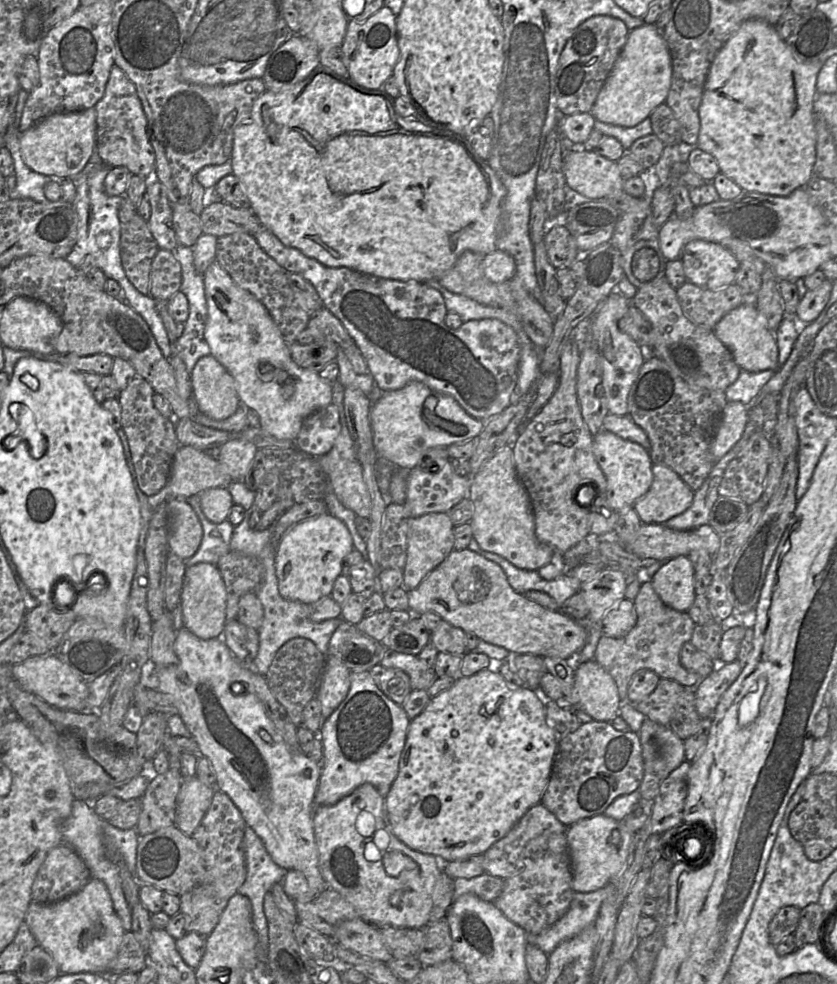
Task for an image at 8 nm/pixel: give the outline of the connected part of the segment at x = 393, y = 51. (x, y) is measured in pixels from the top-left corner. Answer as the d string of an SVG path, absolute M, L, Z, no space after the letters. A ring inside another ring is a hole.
M383 6L363 22L350 20L340 51L352 82L369 90L382 88L392 76L399 59L396 16L388 7Z

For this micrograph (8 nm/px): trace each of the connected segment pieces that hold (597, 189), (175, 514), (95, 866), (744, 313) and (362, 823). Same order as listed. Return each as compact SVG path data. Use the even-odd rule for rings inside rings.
M568 150L564 157L564 174L569 188L591 200L605 199L624 190L617 161L595 151Z
M170 498L167 503L168 550L184 560L198 550L202 538L201 522L186 499Z
M74 800L71 815L63 823L62 835L63 841L69 844L84 860L92 877L105 883L124 930L131 931L131 908L122 888L120 865L127 867L131 873L136 874L136 854L139 839L136 829L122 830L116 828L95 813L91 802Z
M743 303L727 313L713 328L716 337L728 348L741 370L760 372L776 371L778 362L778 347L774 333L766 326L756 306Z
M362 784L334 805L315 807L313 830L319 868L327 888L338 892L349 902L358 918L378 928L425 929L429 925L432 894L443 871L443 864L432 855L410 849L395 836L388 820L384 798L375 786Z

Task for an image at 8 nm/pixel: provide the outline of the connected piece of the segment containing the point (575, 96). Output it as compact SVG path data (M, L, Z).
M608 15L590 17L574 30L561 52L554 80L556 104L562 116L591 112L629 32L623 21Z

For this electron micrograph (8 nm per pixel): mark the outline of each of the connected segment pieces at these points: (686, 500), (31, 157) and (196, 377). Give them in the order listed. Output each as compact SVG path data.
M665 464L652 466L653 482L649 490L633 505L644 524L664 524L689 508L694 491Z
M95 108L52 113L20 133L19 142L22 158L33 171L51 177L73 177L84 169L96 148Z
M212 355L201 357L190 374L193 401L200 413L214 420L233 415L240 405L235 380Z

